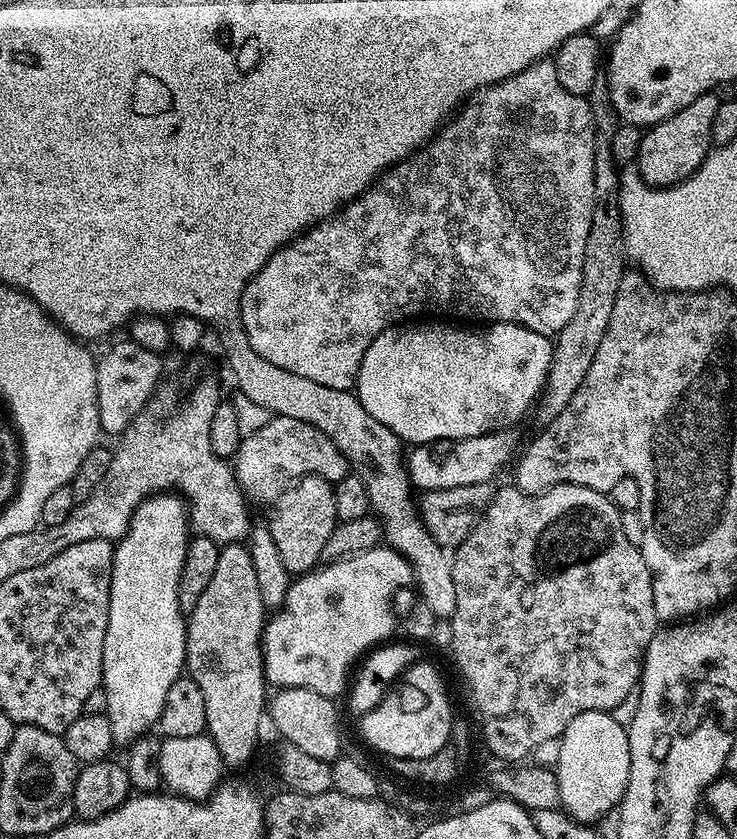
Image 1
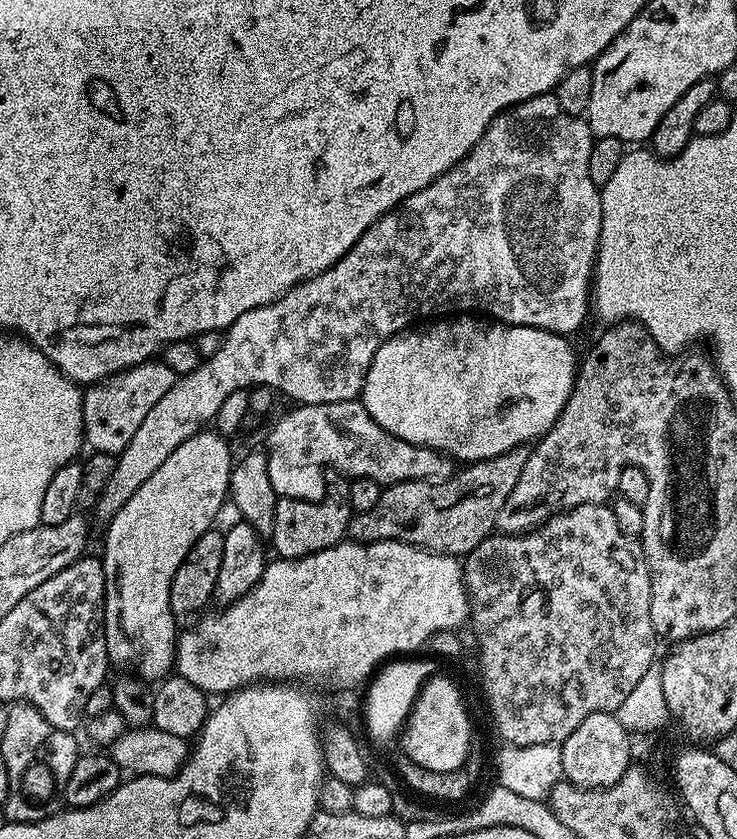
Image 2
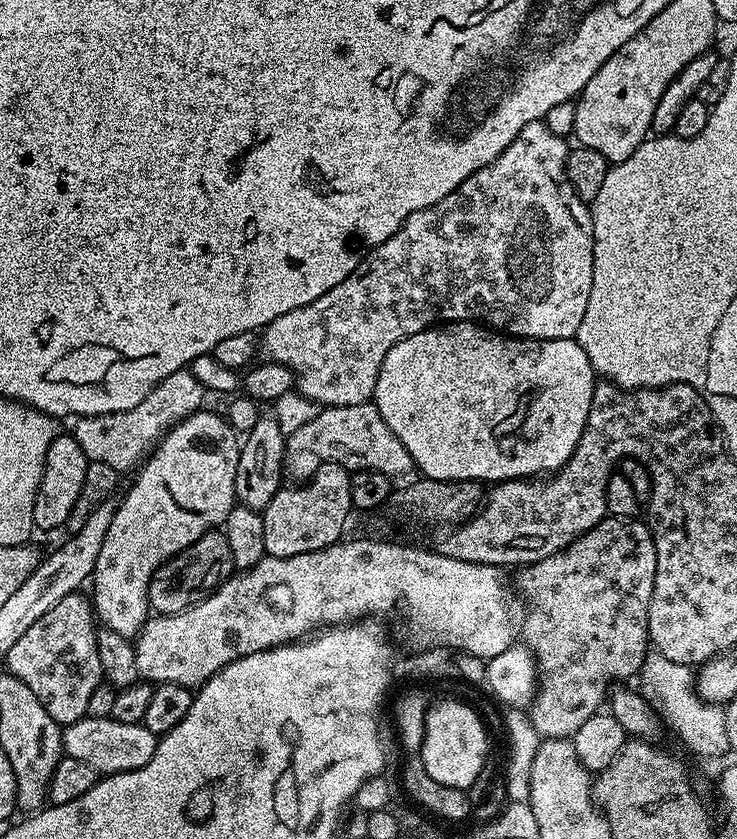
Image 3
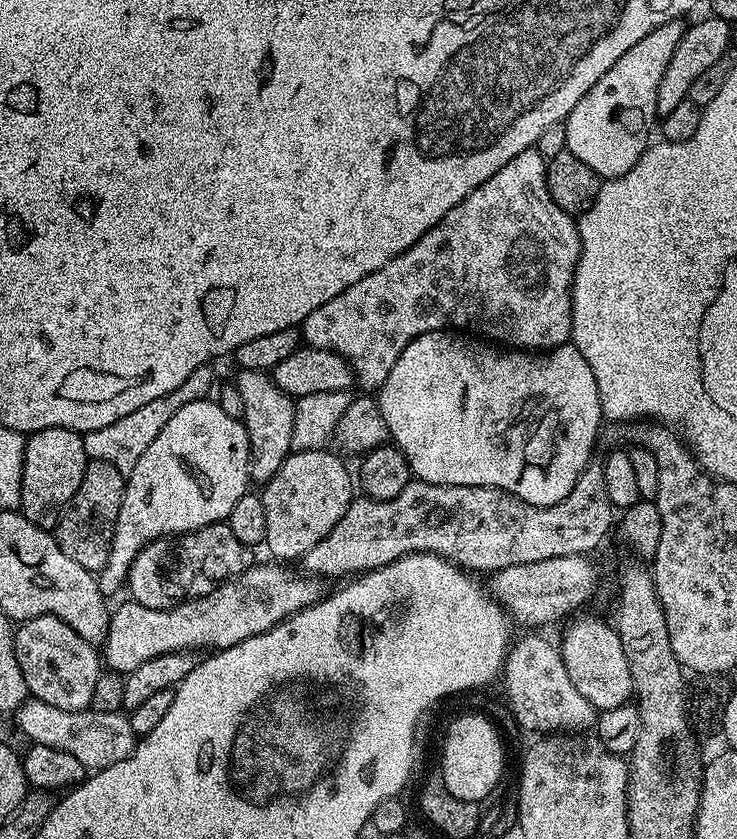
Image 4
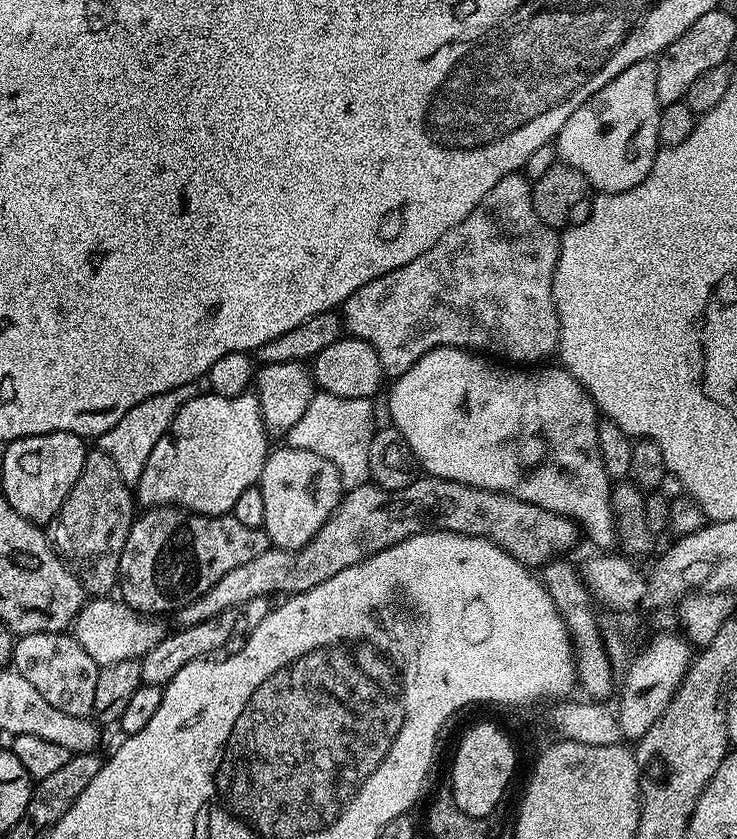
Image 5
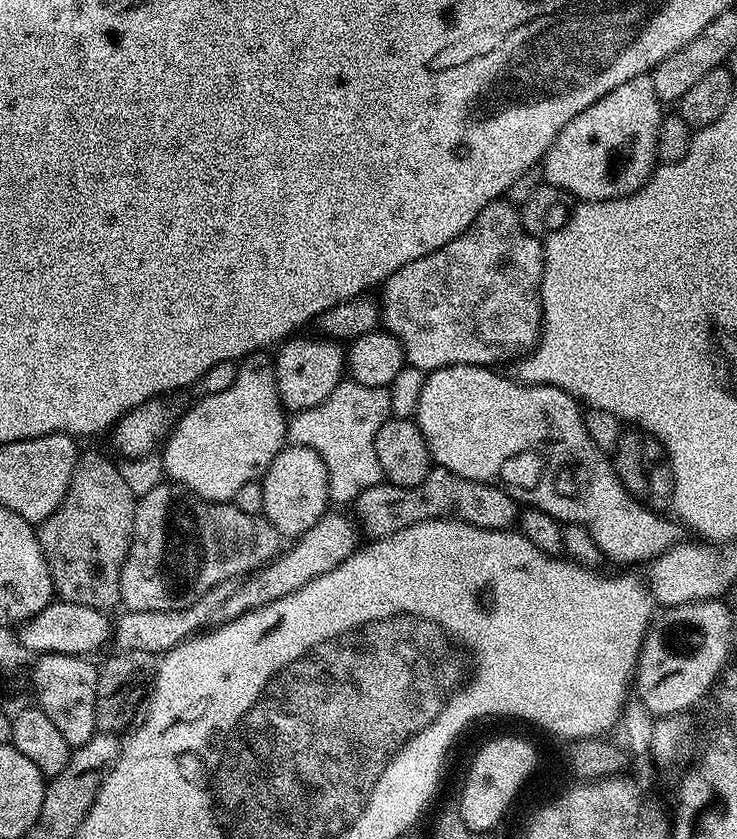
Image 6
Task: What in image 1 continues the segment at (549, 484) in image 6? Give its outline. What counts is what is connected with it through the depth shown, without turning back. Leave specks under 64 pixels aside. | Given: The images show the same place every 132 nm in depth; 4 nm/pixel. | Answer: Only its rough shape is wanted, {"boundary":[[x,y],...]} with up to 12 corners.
{"boundary":[[387,328],[354,391],[412,446],[516,426],[553,341]]}

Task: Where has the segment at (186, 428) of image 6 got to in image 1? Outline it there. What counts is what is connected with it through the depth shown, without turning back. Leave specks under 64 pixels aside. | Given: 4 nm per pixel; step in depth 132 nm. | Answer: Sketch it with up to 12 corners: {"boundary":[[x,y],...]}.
{"boundary":[[187,504],[115,545],[102,687],[117,745],[185,671]]}

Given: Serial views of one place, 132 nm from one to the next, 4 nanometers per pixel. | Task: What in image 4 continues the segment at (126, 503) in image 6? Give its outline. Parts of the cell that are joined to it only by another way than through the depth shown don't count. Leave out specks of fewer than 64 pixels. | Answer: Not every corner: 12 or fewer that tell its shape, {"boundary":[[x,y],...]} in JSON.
{"boundary":[[89,460],[54,535],[99,574],[110,558],[126,476]]}

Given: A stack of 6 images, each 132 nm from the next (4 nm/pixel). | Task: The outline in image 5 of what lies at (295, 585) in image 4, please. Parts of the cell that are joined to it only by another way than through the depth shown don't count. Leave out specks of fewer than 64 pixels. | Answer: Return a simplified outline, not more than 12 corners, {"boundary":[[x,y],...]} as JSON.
{"boundary":[[92,598],[76,641],[101,666],[139,660],[163,619],[123,599]]}

